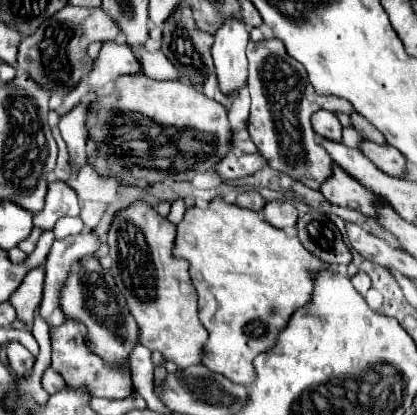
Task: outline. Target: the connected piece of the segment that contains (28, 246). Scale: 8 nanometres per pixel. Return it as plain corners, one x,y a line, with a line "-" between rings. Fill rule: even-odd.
35,227
31,233
33,233
33,235
29,235
27,239
21,241
18,245
18,248
21,249
23,253
27,253
27,255
31,255
35,250
39,240
39,235
41,235
41,229
39,229
39,227

